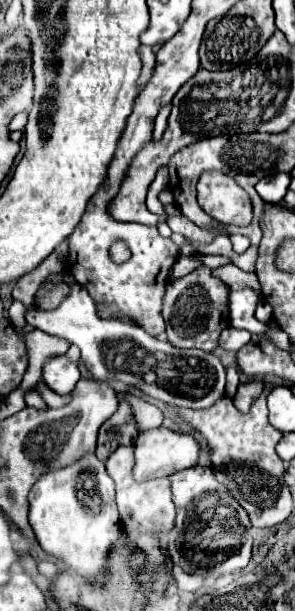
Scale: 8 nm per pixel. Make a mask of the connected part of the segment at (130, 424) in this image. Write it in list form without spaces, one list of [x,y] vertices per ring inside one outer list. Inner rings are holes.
[[[126,401],[118,405],[118,411],[100,427],[96,457],[100,461],[108,459],[108,455],[120,445],[132,445],[136,441],[136,421],[132,417],[132,409]]]

